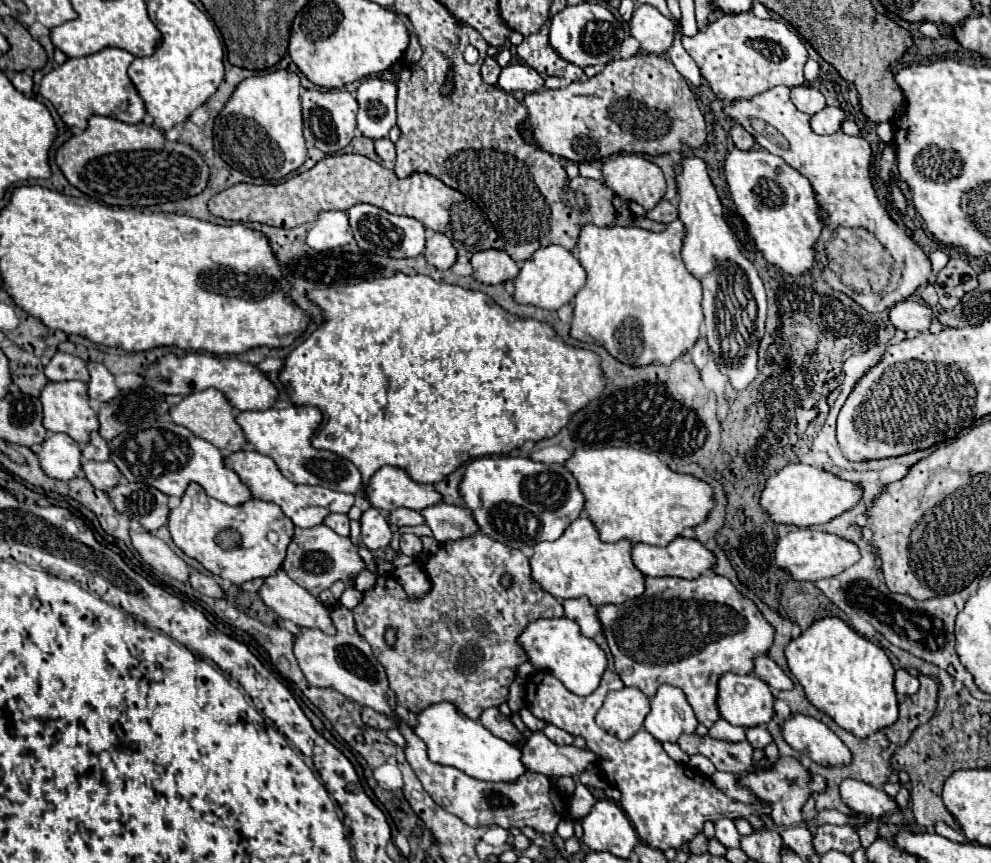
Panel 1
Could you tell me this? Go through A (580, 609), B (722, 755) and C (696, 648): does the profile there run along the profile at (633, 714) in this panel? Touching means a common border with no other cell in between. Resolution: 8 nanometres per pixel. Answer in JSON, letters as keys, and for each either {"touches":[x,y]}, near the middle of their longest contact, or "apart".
{"A":"apart","B":"apart","C":{"touches":[639,690]}}

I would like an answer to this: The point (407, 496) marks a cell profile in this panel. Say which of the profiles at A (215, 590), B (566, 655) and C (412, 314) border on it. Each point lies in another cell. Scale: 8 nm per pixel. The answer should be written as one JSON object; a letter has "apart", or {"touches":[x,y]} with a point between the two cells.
{"A":"apart","B":"apart","C":{"touches":[380,468]}}

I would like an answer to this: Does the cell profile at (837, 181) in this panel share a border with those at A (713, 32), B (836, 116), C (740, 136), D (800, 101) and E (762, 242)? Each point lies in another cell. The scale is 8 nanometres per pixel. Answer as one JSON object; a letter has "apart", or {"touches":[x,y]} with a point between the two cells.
{"A":{"touches":[760,92]},"B":{"touches":[818,132]},"C":{"touches":[747,131]},"D":{"touches":[796,106]},"E":{"touches":[809,184]}}

